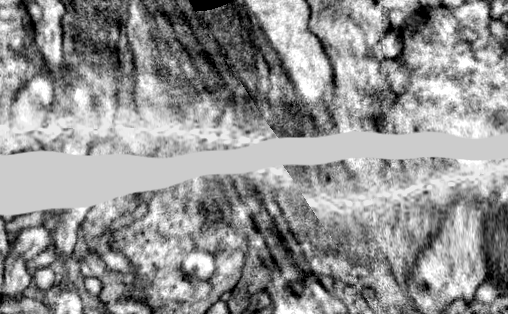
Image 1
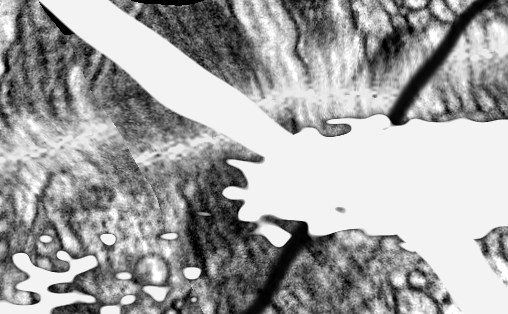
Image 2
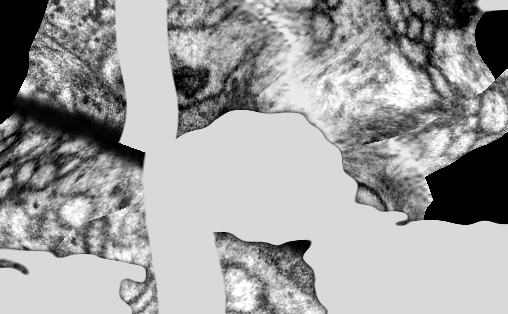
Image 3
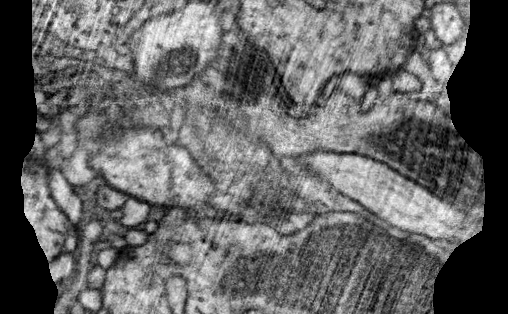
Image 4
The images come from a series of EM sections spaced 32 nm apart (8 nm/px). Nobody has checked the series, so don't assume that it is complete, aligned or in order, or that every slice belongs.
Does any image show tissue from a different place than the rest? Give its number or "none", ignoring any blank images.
none

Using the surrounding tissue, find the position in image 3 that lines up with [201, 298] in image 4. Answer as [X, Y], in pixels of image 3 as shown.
[123, 246]

